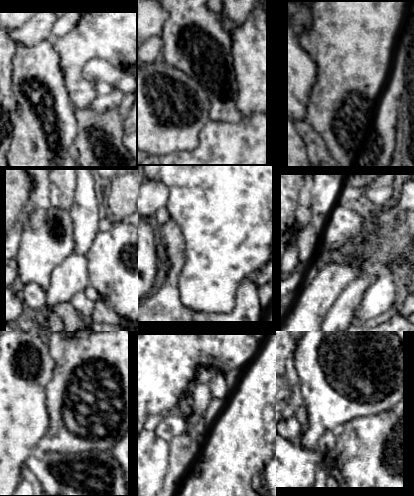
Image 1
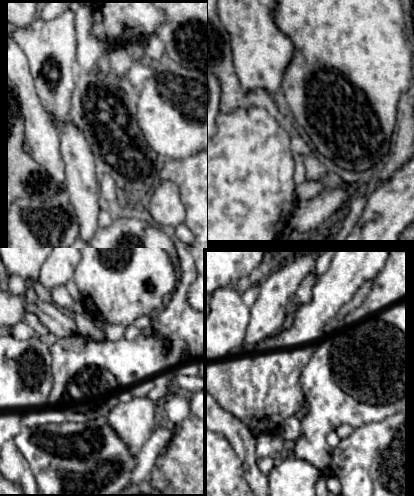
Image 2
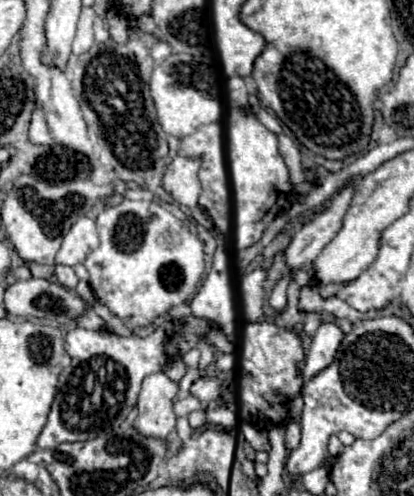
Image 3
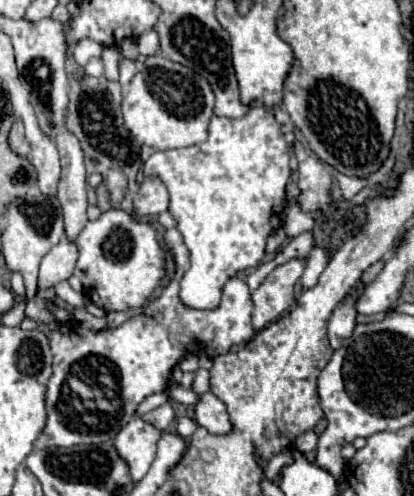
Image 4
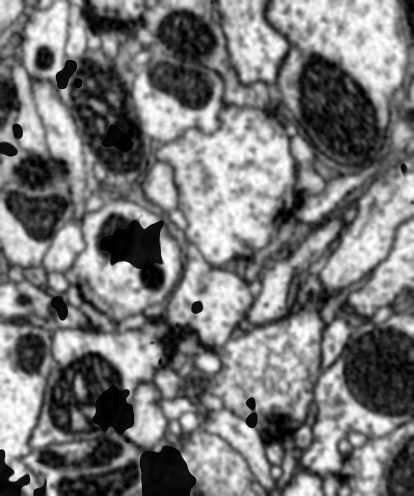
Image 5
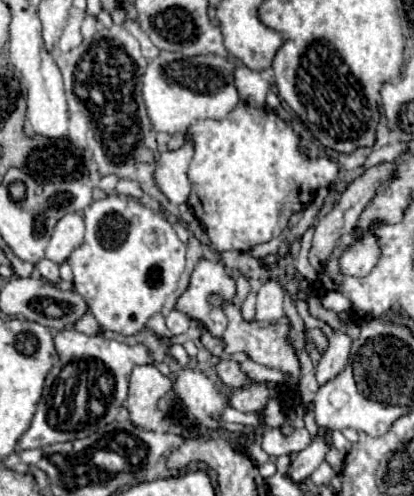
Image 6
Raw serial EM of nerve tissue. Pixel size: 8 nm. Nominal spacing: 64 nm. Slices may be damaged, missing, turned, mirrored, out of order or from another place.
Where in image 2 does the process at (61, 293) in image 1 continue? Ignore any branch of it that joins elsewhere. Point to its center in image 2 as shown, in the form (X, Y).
(60, 267)

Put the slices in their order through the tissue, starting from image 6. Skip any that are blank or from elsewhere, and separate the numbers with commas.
6, 3, 5, 2, 4, 1

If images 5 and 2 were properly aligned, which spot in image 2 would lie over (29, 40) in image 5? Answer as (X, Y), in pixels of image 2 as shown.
(38, 46)

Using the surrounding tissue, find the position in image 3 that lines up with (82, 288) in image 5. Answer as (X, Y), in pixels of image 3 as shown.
(96, 288)

